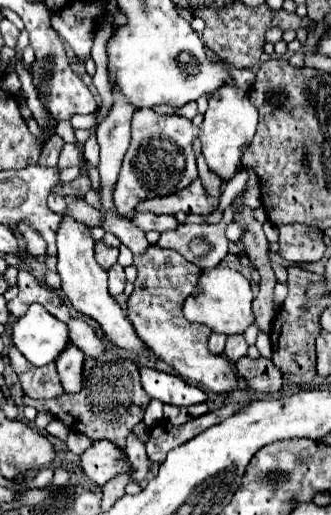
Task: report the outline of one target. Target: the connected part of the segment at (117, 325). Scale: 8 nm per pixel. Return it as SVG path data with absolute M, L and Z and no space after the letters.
M64 215L56 239L58 239L58 275L62 279L62 293L72 303L72 307L78 313L94 319L102 327L104 337L118 349L126 349L136 355L144 353L146 345L138 339L136 331L132 329L132 323L126 319L118 301L108 293L106 271L94 261L94 239L90 237L90 227Z

